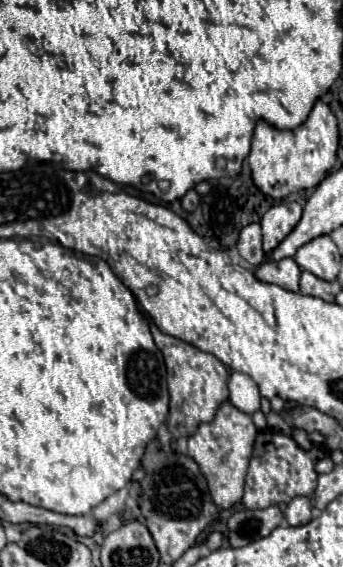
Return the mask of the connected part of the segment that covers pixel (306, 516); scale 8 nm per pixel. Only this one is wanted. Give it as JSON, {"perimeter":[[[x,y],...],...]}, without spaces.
{"perimeter":[[[307,497],[293,499],[285,509],[285,519],[289,525],[305,525],[311,521],[311,501]]]}

